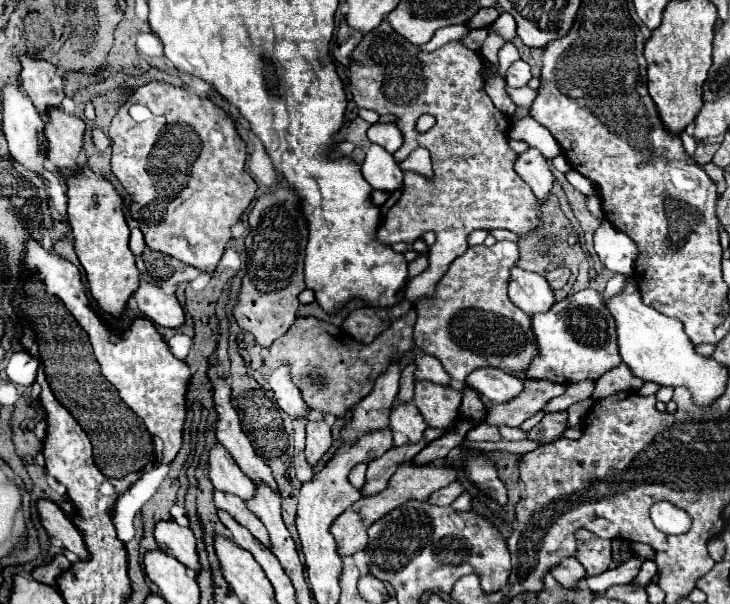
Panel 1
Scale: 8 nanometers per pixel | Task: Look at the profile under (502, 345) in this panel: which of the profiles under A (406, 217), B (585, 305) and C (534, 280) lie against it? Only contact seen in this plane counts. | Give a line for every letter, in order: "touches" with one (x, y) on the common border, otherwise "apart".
A: touches (440, 278)
B: touches (534, 343)
C: touches (508, 293)

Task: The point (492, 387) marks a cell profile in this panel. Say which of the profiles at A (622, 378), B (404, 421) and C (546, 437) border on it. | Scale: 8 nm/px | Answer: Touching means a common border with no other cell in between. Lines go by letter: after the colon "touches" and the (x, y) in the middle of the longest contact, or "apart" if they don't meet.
A: apart
B: apart
C: apart

